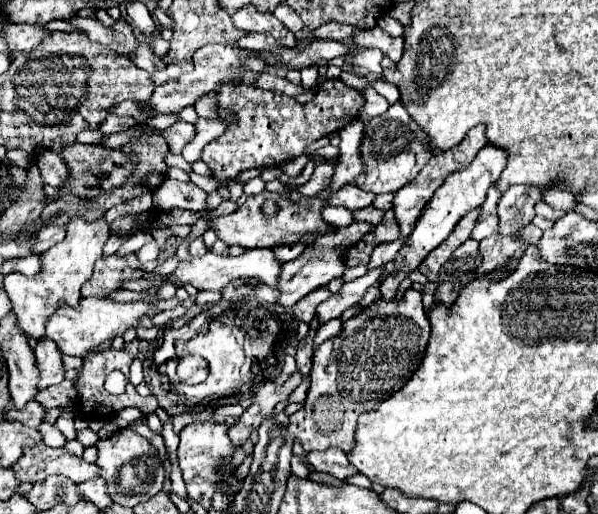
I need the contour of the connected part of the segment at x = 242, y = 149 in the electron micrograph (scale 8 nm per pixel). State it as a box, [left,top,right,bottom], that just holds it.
[201,79,365,181]

